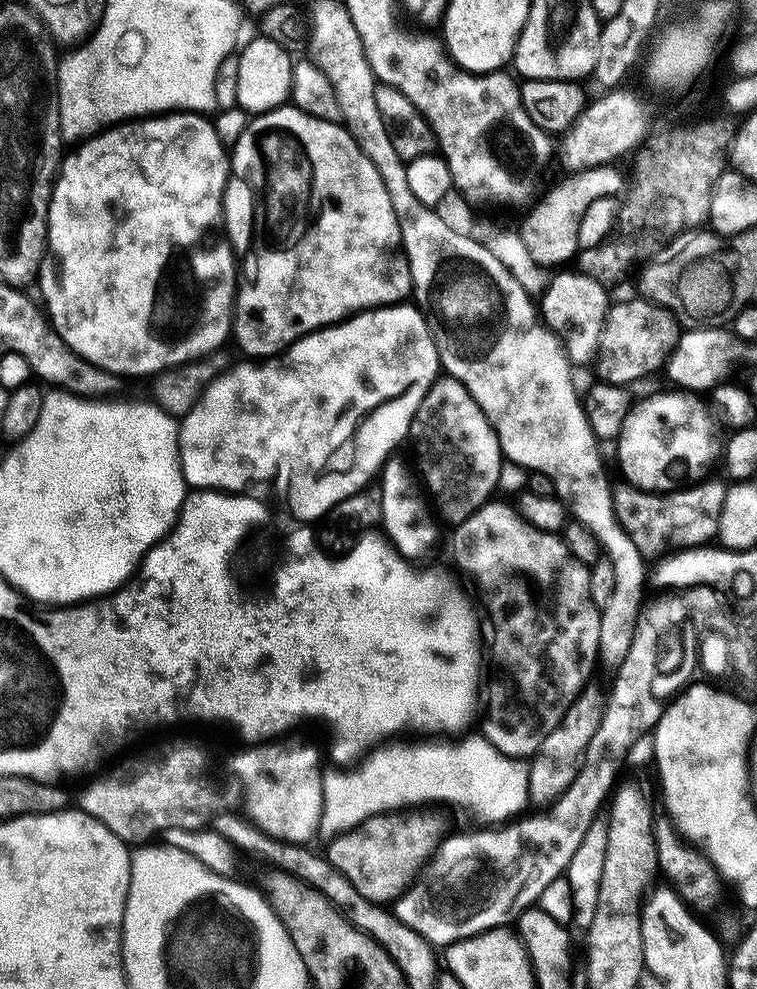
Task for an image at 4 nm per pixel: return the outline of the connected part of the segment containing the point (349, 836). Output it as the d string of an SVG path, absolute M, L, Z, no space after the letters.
M397 810L382 812L364 820L349 832L331 841L326 851L329 863L350 880L358 894L377 902L392 902L407 890L420 875L425 864L436 855L442 831L440 820L428 810Z

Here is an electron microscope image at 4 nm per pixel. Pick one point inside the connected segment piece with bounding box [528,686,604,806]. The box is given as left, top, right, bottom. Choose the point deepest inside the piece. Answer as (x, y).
(556, 763)

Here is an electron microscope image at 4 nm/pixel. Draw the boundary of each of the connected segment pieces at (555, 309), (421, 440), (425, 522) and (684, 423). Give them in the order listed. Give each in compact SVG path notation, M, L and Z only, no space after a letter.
M568 270L557 271L551 277L544 295L539 297L538 312L543 323L559 336L569 361L576 366L591 365L596 359L600 335L604 329L604 319L610 307L610 299L608 300L610 292L594 278L578 270L564 271Z
M447 374L436 377L430 388L426 390L426 396L422 398L410 422L406 440L409 445L412 443L412 456L416 459L417 468L415 471L418 473L423 491L430 497L435 511L439 515L441 512L449 520L449 525L455 526L462 523L466 518L470 518L470 514L474 514L483 504L493 499L492 491L494 493L497 491L502 465L500 443L486 414L482 414L478 402L470 398L470 390L466 390L462 382L458 382L453 376Z
M396 459L385 460L384 467L378 476L380 501L382 502L382 514L380 515L382 532L401 556L416 558L412 556L426 555L436 540L436 524L432 521L434 512L410 468L410 473L408 473L407 466Z
M687 390L671 391L656 392L645 400L637 399L614 441L623 483L633 484L644 492L663 494L700 483L722 452L722 440L716 437L709 405L704 405L699 395Z

